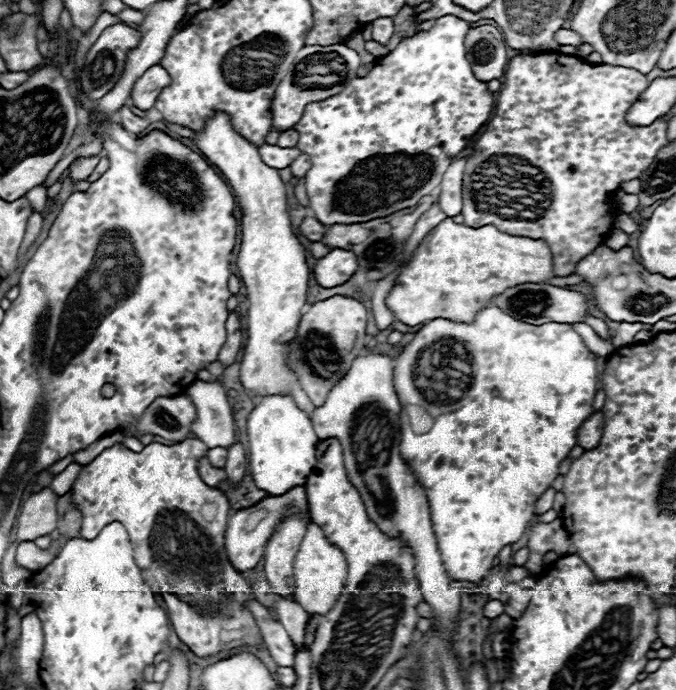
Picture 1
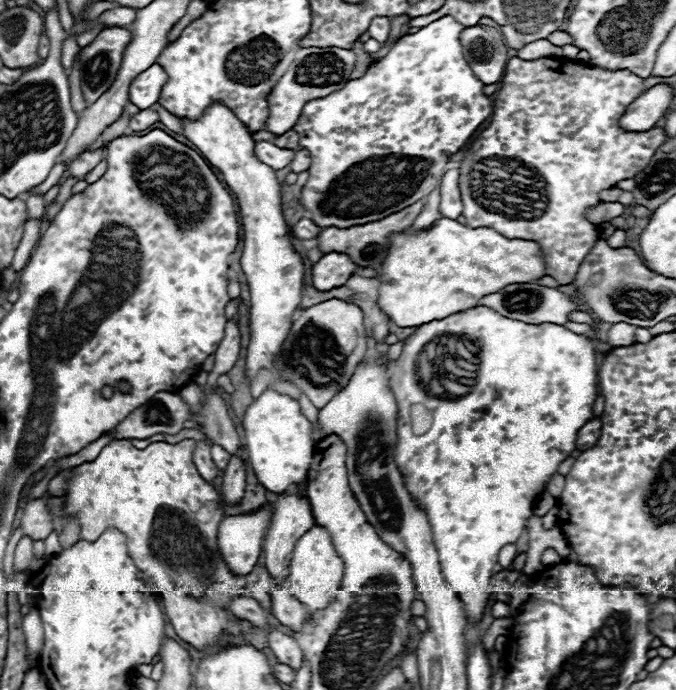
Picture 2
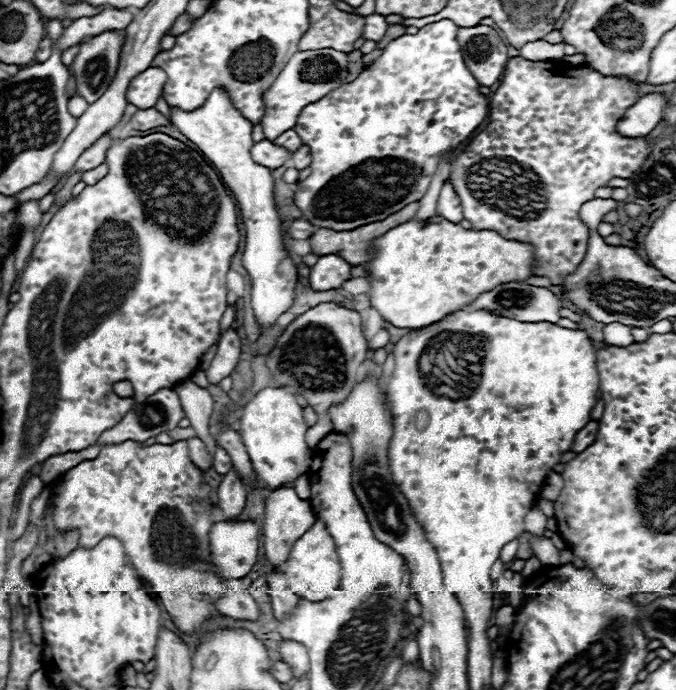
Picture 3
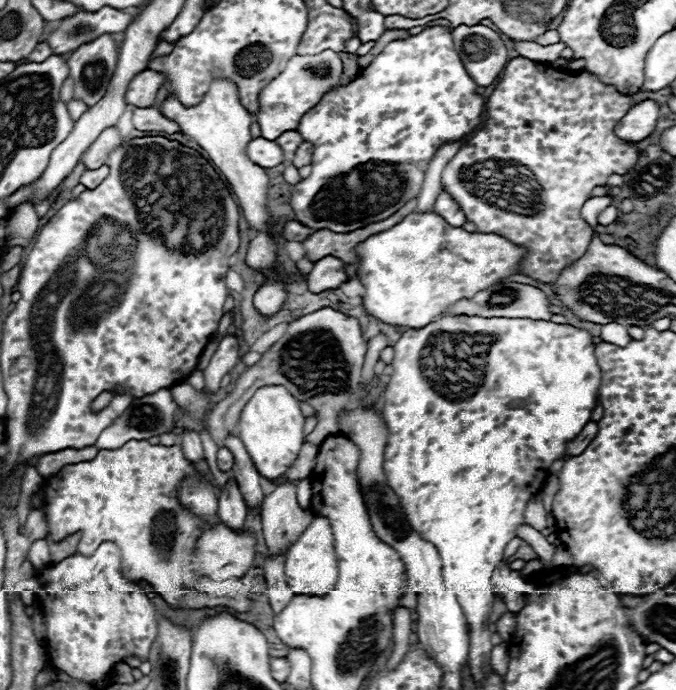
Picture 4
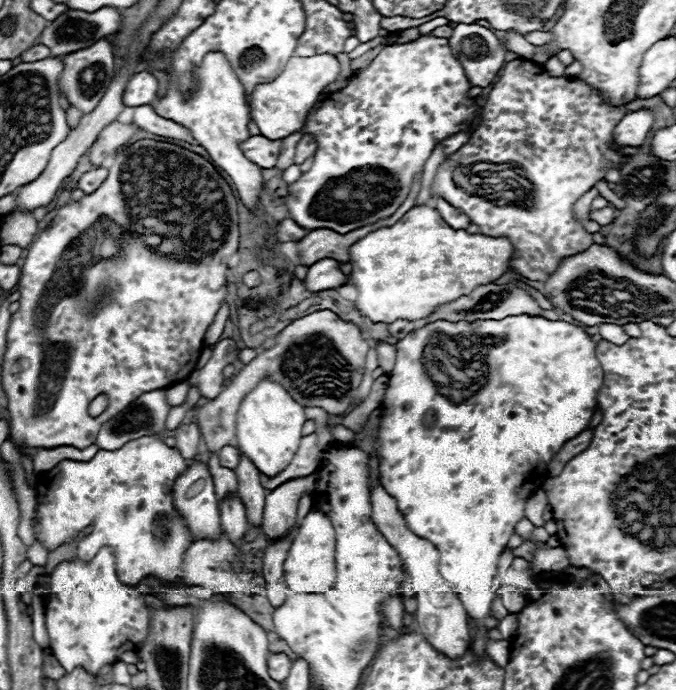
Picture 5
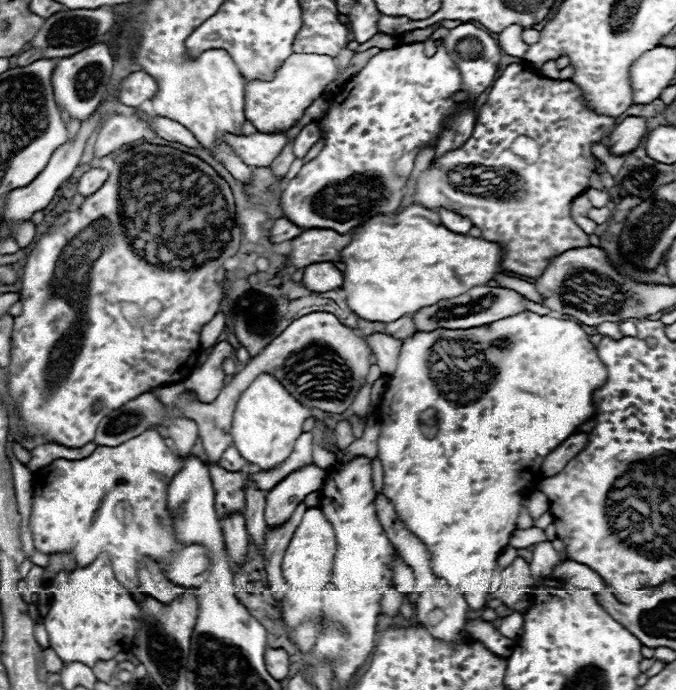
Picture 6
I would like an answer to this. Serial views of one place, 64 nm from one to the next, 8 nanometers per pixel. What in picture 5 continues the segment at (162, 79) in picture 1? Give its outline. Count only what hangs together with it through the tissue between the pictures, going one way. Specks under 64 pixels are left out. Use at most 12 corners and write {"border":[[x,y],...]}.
{"border":[[138,72],[124,88],[126,106],[152,104],[158,80]]}

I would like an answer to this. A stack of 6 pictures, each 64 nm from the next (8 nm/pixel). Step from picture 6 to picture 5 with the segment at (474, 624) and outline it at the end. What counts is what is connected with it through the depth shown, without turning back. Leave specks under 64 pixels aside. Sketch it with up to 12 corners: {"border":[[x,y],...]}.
{"border":[[486,630],[486,654],[506,666],[510,658],[508,640],[492,640]]}

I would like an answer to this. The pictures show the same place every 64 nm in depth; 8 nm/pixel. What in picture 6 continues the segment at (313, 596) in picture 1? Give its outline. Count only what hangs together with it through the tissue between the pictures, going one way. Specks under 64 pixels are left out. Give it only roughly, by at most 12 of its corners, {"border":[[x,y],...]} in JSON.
{"border":[[308,508],[282,560],[284,580],[324,588],[336,538]]}

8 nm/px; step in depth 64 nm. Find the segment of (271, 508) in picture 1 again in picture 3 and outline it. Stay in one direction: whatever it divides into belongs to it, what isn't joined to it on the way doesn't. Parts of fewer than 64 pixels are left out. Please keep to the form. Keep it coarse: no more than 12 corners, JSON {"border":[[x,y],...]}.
{"border":[[216,522],[212,568],[246,576],[258,558],[258,524]]}

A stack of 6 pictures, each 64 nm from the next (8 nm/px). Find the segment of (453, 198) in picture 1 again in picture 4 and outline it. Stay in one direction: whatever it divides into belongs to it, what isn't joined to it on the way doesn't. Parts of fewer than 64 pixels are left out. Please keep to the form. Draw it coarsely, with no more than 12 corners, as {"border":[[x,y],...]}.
{"border":[[446,192],[436,198],[434,212],[456,228],[464,212]]}

